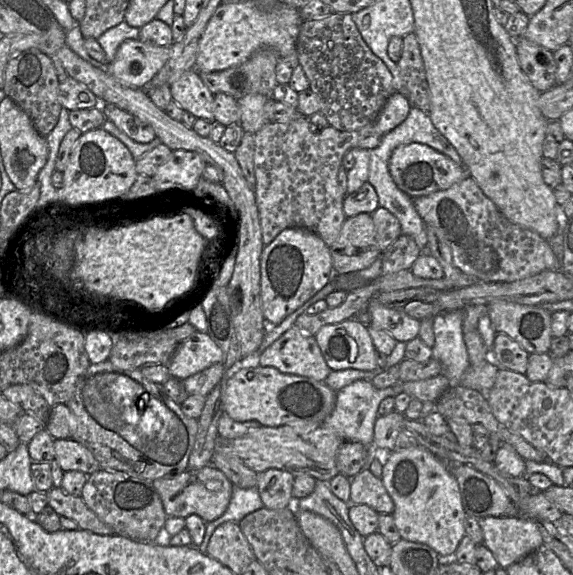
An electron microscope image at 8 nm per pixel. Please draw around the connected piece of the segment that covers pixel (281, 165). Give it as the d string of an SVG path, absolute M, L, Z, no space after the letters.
M305 116L287 123L267 123L255 133L255 198L264 246L270 244L286 228L299 227L316 233L330 247L338 238L347 218L343 211L346 195L340 192L337 182L343 156L354 148L371 150L379 145L382 137L373 124L351 131L340 131L328 125L319 132L312 133L310 122Z

